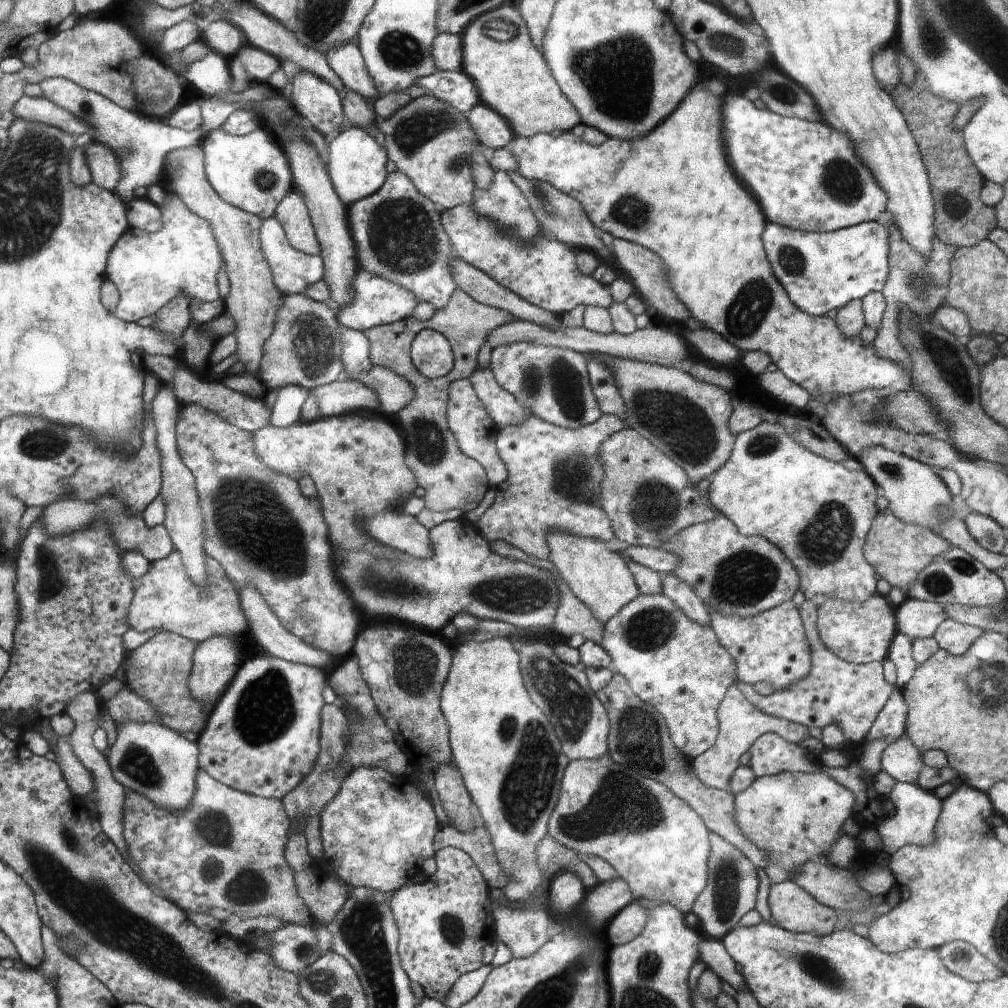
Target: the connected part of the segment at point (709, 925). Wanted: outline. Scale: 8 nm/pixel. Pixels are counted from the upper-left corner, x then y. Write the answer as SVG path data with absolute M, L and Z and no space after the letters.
M710 833L710 870L707 883L693 904L694 914L699 918L702 933L712 939L721 940L740 925L741 918L757 903L759 878L757 868L748 860L741 850L725 841L719 834Z

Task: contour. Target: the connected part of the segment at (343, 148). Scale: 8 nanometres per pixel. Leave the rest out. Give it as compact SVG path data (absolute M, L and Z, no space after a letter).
M350 127L332 140L327 149L327 173L335 191L341 196L346 205L358 202L378 191L387 180L386 162L389 152L380 146L374 136L370 136L366 129Z

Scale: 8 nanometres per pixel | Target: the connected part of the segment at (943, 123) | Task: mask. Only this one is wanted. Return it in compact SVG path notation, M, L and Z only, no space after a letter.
M920 71L915 73L909 85L898 83L894 88L888 87L885 90L903 114L921 153L935 207L935 236L941 242L957 248L972 247L987 239L988 234L997 228L995 208L983 204L980 194L984 179L964 147L963 132L953 127L961 106L933 94L926 77Z

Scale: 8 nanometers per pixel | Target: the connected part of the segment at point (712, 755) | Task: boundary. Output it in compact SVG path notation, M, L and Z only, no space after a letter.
M731 684L728 687L727 694L724 695L722 702L719 704L718 719L718 738L706 752L693 760L693 767L699 779L707 787L725 791L730 791L729 784L732 774L746 760L752 743L762 735L776 733L778 736L783 737L784 740L799 745L810 736L809 729L806 726L798 724L794 720L784 719L761 711L736 684Z

